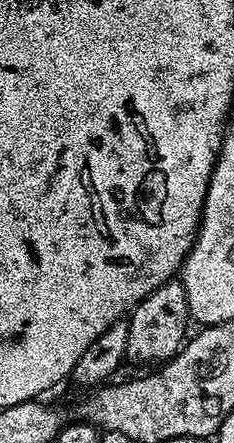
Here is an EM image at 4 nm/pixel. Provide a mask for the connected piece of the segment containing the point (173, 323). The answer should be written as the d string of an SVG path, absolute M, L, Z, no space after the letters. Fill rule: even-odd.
M176 279L162 283L162 287L158 287L153 293L146 295L146 299L138 302L127 318L127 323L126 351L129 362L171 361L180 352L186 340L186 334L189 332L188 325L190 326L188 300L183 284Z

